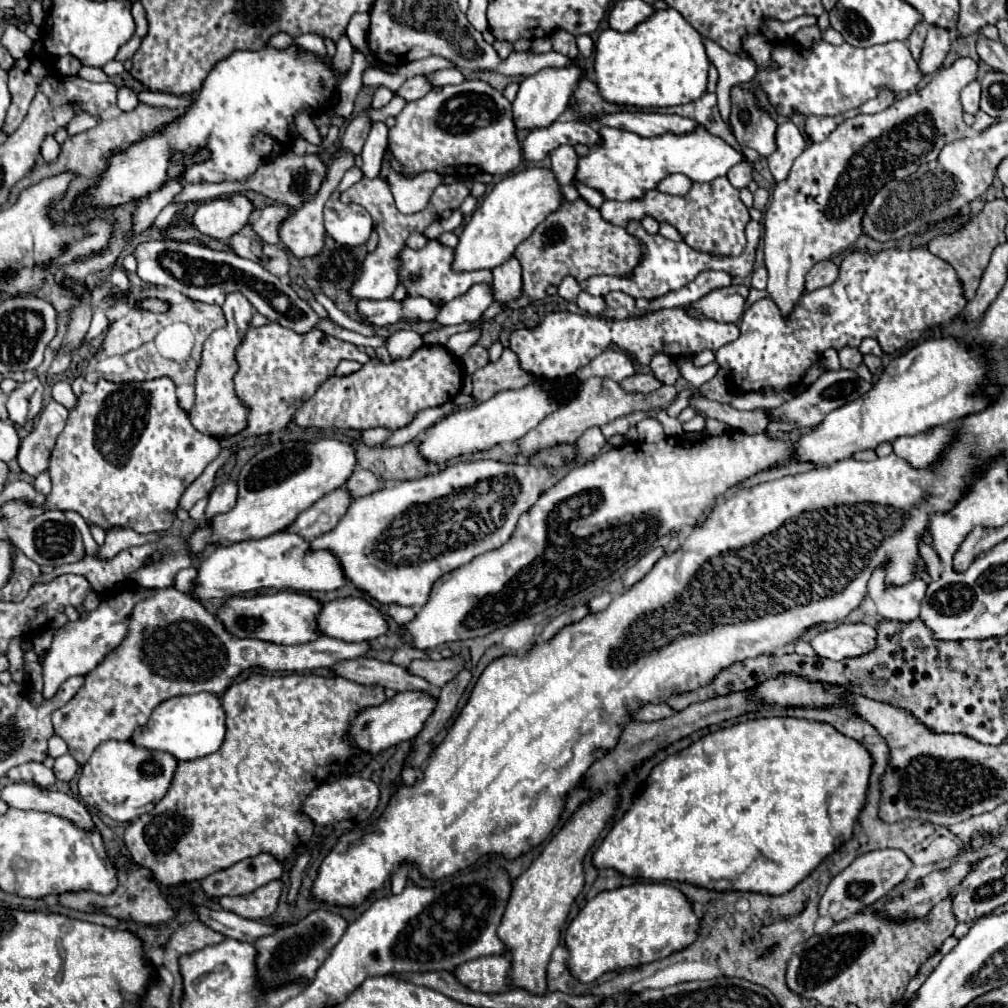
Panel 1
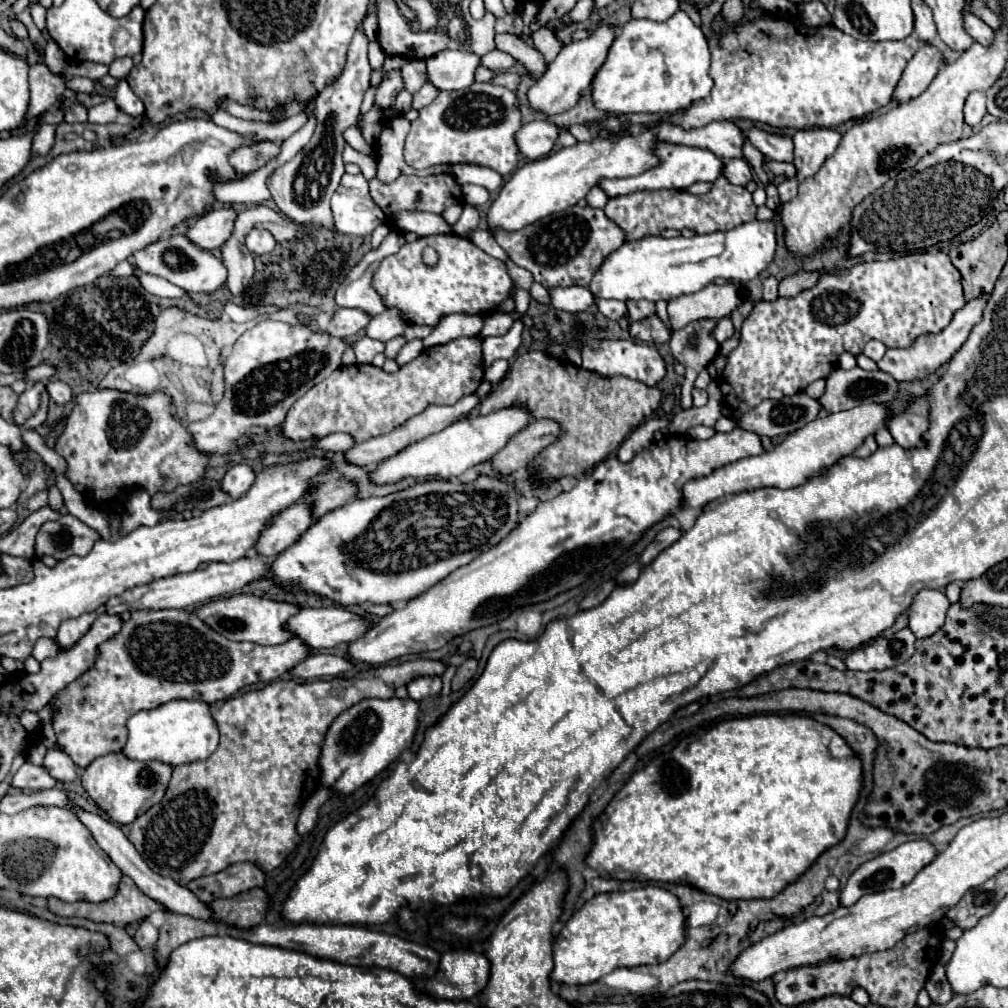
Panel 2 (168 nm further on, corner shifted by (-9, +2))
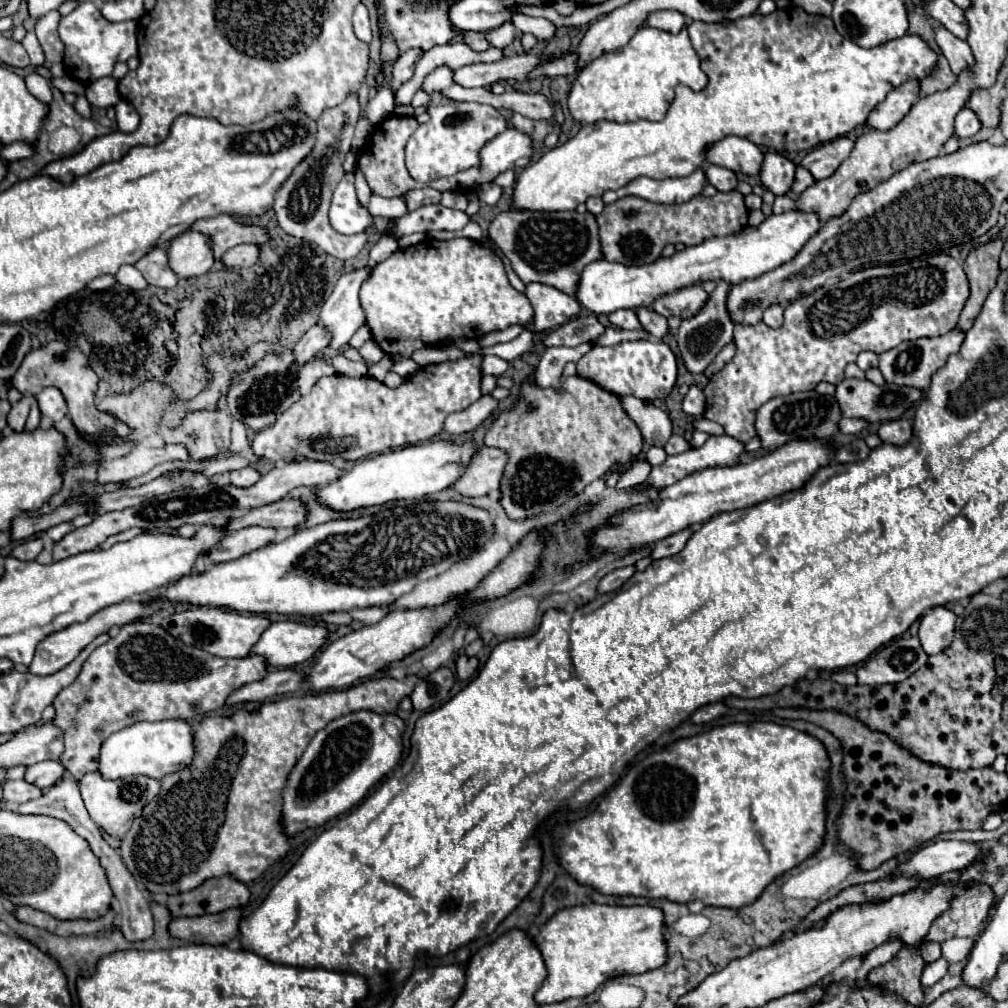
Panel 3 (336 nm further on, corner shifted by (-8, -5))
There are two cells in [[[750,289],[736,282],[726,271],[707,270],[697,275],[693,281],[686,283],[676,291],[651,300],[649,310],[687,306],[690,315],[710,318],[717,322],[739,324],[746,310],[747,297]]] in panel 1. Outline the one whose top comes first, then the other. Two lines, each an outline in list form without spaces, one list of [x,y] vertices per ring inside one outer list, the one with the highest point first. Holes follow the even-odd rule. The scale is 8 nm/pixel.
[[[707,270],[697,275],[693,281],[686,283],[676,291],[662,295],[651,300],[649,310],[687,306],[705,297],[707,293],[720,287],[728,287],[736,282],[736,279],[726,271]]]
[[[735,282],[707,293],[705,297],[687,305],[694,317],[710,318],[717,322],[739,324],[746,310],[750,289]]]

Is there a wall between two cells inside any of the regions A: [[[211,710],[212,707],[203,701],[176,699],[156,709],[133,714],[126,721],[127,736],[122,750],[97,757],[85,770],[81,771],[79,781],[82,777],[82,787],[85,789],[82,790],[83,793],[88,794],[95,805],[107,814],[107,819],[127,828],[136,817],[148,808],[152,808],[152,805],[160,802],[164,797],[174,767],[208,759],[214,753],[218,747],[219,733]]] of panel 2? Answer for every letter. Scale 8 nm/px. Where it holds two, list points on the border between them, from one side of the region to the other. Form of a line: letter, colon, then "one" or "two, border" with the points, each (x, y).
A: two, border (120, 752), (133, 760), (160, 760), (173, 767)

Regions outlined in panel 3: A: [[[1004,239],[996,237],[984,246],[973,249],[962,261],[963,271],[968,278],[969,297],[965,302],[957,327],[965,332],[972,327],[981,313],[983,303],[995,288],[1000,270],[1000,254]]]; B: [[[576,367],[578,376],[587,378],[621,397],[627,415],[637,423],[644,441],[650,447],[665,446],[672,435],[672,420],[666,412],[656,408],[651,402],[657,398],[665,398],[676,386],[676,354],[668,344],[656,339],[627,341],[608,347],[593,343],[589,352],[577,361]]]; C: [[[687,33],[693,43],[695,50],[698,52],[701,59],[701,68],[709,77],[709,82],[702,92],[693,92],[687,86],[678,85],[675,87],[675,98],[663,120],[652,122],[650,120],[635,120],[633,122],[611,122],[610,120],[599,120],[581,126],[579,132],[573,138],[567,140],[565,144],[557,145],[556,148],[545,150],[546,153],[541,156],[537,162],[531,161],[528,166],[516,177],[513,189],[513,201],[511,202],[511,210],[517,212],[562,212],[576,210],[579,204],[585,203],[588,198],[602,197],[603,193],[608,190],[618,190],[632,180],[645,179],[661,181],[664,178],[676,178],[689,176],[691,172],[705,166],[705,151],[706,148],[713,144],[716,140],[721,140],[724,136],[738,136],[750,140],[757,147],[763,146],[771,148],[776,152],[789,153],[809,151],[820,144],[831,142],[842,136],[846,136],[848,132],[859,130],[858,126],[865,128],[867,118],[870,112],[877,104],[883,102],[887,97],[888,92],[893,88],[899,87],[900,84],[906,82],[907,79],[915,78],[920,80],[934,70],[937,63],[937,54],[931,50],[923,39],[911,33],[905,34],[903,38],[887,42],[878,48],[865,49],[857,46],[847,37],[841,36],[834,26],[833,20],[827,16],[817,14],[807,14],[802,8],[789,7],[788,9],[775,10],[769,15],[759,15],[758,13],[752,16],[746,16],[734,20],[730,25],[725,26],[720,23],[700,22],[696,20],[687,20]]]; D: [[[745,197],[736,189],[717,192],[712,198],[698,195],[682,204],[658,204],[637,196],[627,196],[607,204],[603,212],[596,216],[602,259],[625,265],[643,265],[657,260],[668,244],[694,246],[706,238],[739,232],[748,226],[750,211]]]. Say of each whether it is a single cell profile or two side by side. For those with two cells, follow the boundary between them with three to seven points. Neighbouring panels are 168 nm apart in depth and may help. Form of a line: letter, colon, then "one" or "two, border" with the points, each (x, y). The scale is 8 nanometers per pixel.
A: one
B: two, border (620, 396), (633, 395), (650, 402)
C: one
D: one

